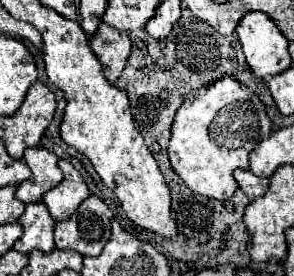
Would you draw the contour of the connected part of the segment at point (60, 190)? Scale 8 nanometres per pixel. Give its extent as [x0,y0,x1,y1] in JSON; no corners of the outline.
[42,160,90,220]

